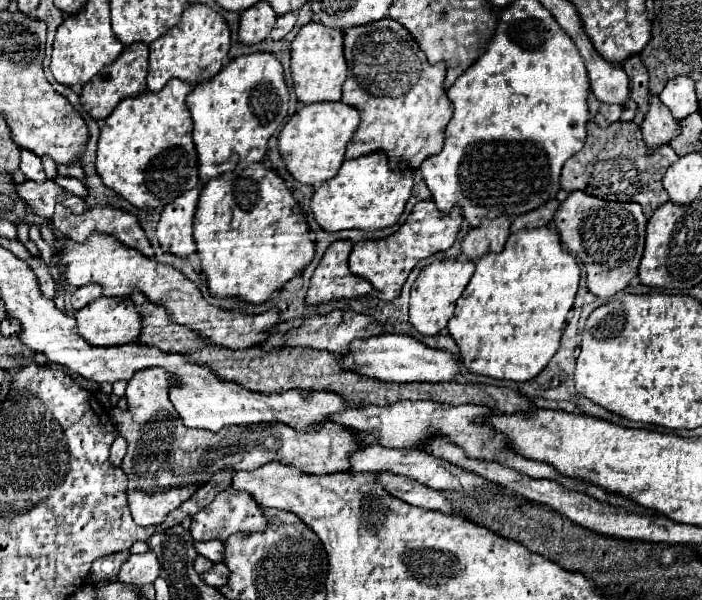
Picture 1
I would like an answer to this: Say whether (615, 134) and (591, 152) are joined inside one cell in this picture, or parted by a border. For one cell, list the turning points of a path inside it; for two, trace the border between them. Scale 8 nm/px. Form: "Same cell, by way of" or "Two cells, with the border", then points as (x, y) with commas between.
Same cell, by way of (603, 139)

